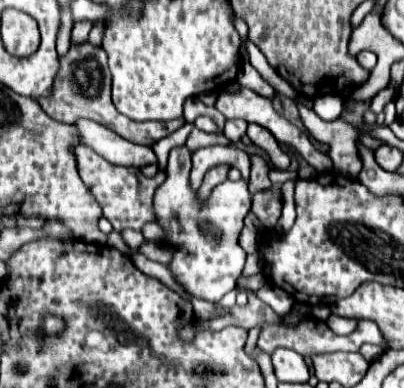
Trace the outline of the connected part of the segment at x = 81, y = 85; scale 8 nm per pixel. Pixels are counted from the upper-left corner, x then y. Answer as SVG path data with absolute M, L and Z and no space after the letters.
M90 41L84 43L76 43L70 45L68 53L60 57L60 69L58 75L54 79L52 85L52 93L48 97L38 99L40 107L44 109L46 115L50 115L56 121L62 123L74 123L80 117L86 119L94 119L98 123L102 123L104 127L112 129L114 133L122 135L124 139L138 143L138 145L154 145L156 141L160 141L162 137L174 133L176 129L180 129L186 121L184 119L176 119L176 121L132 121L128 117L124 117L112 103L110 97L110 85L112 85L112 77L108 71L108 55L100 45L92 45Z

